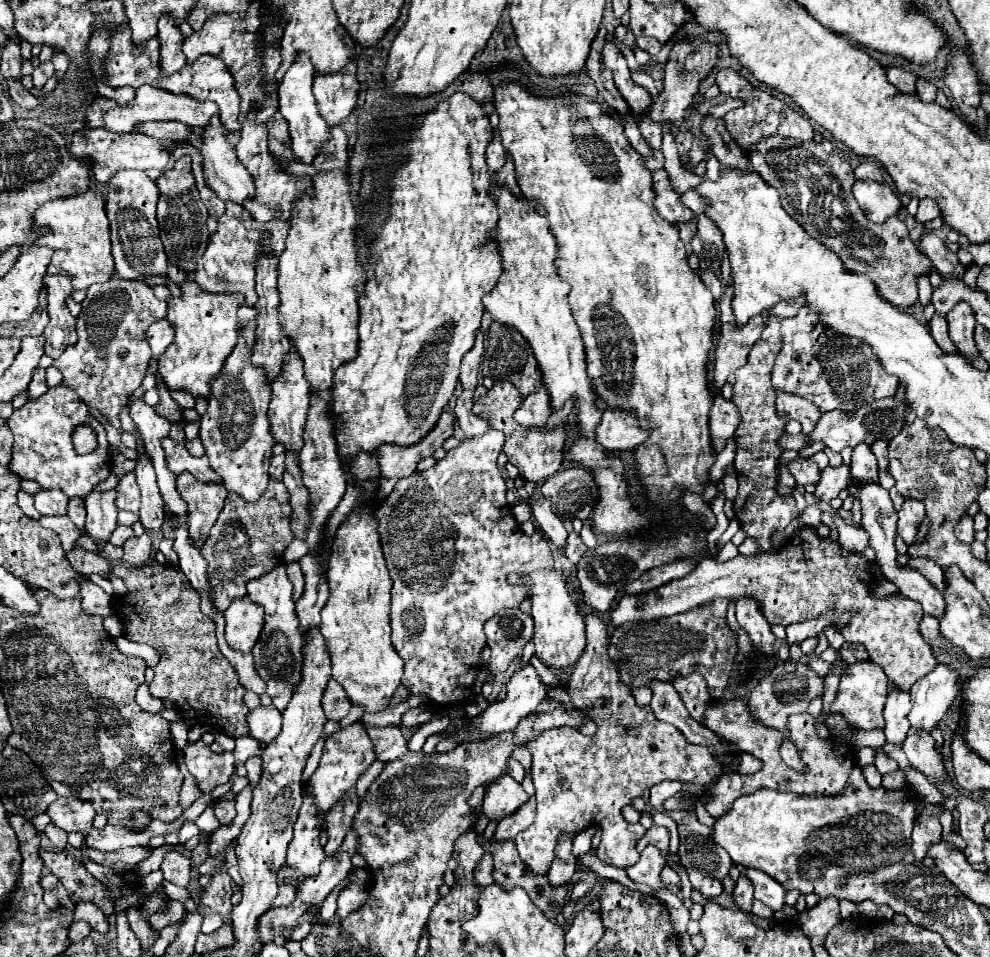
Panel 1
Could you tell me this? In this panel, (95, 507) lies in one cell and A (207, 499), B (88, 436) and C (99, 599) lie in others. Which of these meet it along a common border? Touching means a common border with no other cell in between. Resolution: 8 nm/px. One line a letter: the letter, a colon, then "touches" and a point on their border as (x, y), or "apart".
A: apart
B: apart
C: apart

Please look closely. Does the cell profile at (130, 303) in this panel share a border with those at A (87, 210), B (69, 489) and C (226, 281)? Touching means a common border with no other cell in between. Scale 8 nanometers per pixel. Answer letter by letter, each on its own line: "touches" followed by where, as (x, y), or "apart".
A: touches (101, 282)
B: touches (75, 394)
C: apart

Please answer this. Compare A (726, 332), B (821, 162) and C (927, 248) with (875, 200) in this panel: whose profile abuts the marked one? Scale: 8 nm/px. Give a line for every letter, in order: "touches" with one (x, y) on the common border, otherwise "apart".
A: apart
B: touches (864, 213)
C: apart

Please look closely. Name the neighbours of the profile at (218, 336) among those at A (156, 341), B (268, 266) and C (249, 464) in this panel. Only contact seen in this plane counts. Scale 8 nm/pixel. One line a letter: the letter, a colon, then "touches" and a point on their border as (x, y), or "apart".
A: touches (173, 337)
B: touches (255, 325)
C: touches (225, 361)

